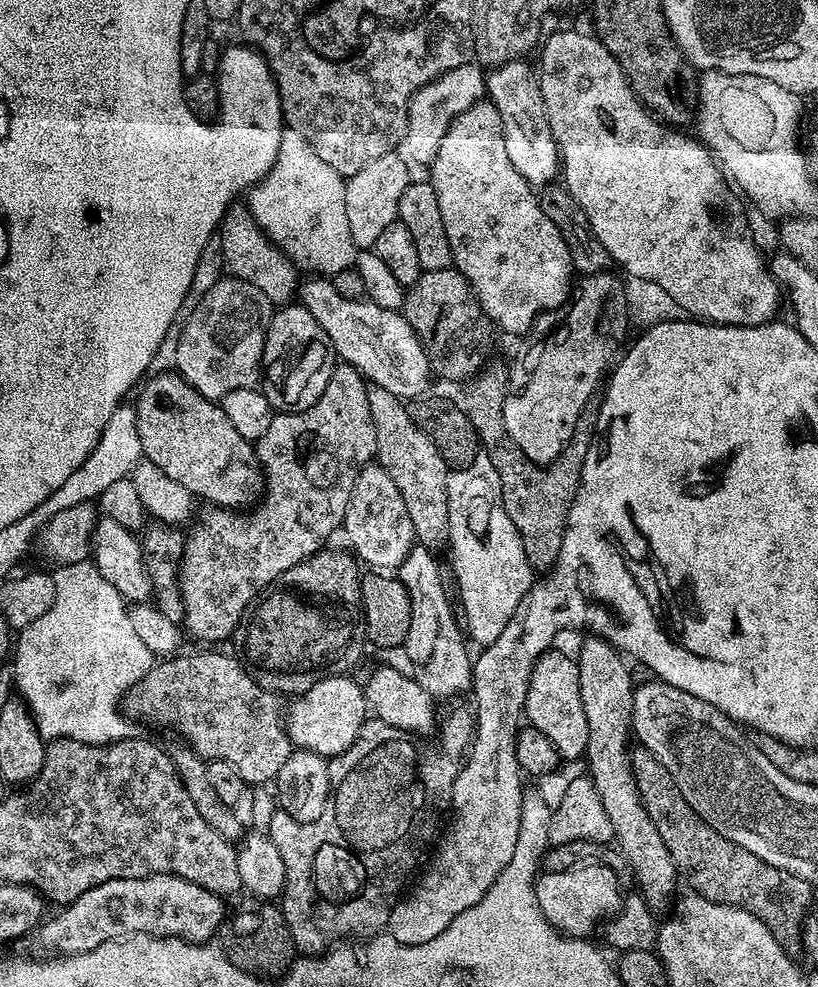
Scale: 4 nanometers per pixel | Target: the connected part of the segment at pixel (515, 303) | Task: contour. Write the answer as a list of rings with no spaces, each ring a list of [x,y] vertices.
[[[481,102],[470,106],[461,116],[457,116],[452,121],[451,126],[446,130],[446,138],[442,138],[442,146],[438,150],[438,154],[431,162],[430,171],[432,171],[430,183],[432,183],[434,190],[438,194],[438,210],[442,210],[442,218],[446,226],[446,238],[450,242],[450,250],[452,251],[453,265],[468,279],[468,285],[474,290],[482,310],[487,314],[493,325],[499,331],[501,328],[504,332],[526,331],[525,333],[527,333],[542,314],[548,314],[559,309],[567,301],[570,289],[574,284],[572,259],[558,226],[554,226],[554,222],[550,218],[546,218],[546,214],[542,214],[542,206],[533,185],[528,184],[526,178],[522,178],[522,174],[518,174],[518,170],[514,170],[514,162],[510,162],[510,154],[506,154],[504,123],[492,103]]]

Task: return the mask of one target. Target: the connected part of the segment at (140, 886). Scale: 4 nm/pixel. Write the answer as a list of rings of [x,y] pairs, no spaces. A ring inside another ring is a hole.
[[[156,874],[144,876],[143,879],[111,880],[86,890],[86,894],[82,894],[73,904],[63,905],[57,911],[60,912],[57,916],[49,915],[35,933],[36,944],[44,951],[41,953],[55,954],[60,958],[86,954],[108,940],[123,940],[126,934],[174,936],[178,940],[191,940],[193,944],[202,944],[211,941],[219,933],[220,925],[226,919],[224,904],[225,897],[215,896],[210,890],[177,876]]]

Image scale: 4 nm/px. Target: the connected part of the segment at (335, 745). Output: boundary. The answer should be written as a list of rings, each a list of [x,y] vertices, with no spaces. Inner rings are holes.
[[[346,675],[319,680],[305,687],[299,693],[301,696],[292,705],[287,705],[288,737],[297,749],[331,758],[342,754],[358,738],[366,719],[366,701],[363,687],[352,679],[351,675]]]

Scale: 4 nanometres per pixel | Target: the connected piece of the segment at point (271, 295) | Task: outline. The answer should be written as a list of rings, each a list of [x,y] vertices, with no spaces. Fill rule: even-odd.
[[[233,205],[224,216],[218,232],[223,248],[224,272],[229,277],[250,282],[278,306],[287,303],[295,295],[300,282],[296,266],[257,226],[256,220],[245,205]]]

